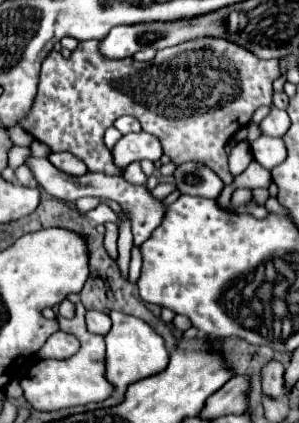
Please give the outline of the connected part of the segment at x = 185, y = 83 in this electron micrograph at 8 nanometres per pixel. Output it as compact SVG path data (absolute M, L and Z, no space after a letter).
M196 37L174 47L160 49L156 57L146 63L140 63L132 57L106 59L102 53L98 53L98 41L82 41L70 53L70 57L64 57L58 51L48 53L42 63L34 109L22 127L38 141L46 143L52 151L70 151L82 159L92 173L122 175L112 161L112 151L104 145L104 131L112 127L118 117L132 115L140 119L146 133L158 133L162 149L166 149L166 155L172 159L172 163L204 163L224 181L224 185L230 185L234 175L228 169L228 155L224 145L240 127L250 121L258 107L272 105L272 83L280 75L278 59L262 61L248 49L242 49L240 45L234 45L222 37Z

